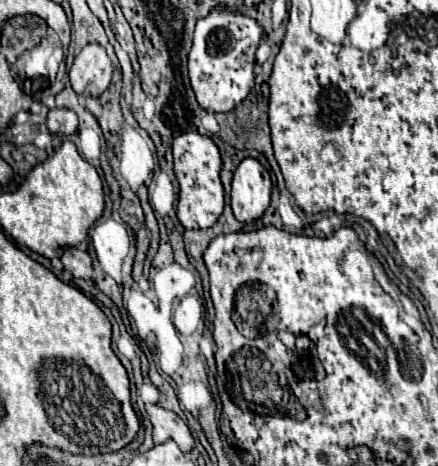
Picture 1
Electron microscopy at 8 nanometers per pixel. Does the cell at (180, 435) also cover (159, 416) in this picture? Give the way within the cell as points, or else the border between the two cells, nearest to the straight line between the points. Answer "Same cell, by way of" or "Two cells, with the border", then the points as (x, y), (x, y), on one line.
Same cell, by way of (170, 426)

